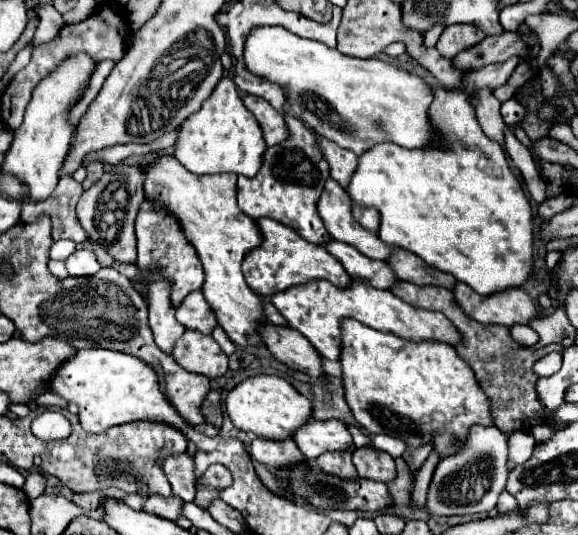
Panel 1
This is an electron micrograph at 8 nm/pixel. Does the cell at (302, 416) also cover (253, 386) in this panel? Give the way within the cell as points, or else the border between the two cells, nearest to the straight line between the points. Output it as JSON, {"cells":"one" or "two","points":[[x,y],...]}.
{"cells":"one","points":[[265,396]]}

